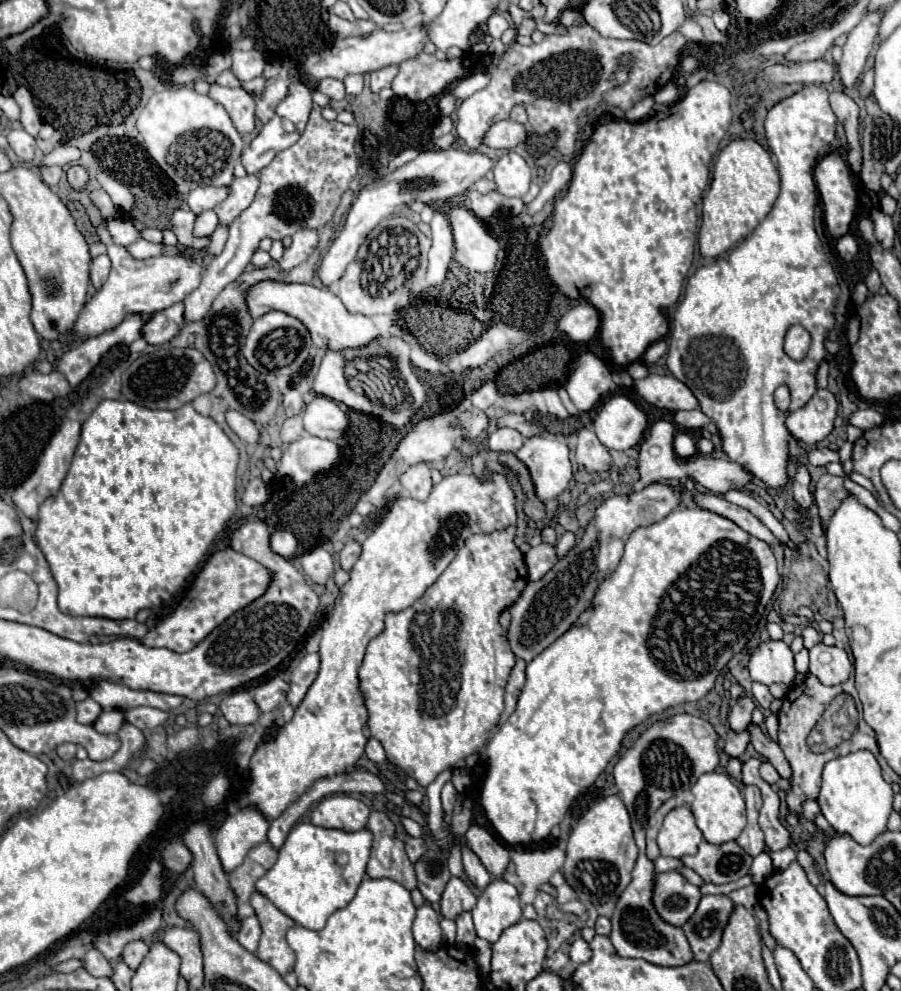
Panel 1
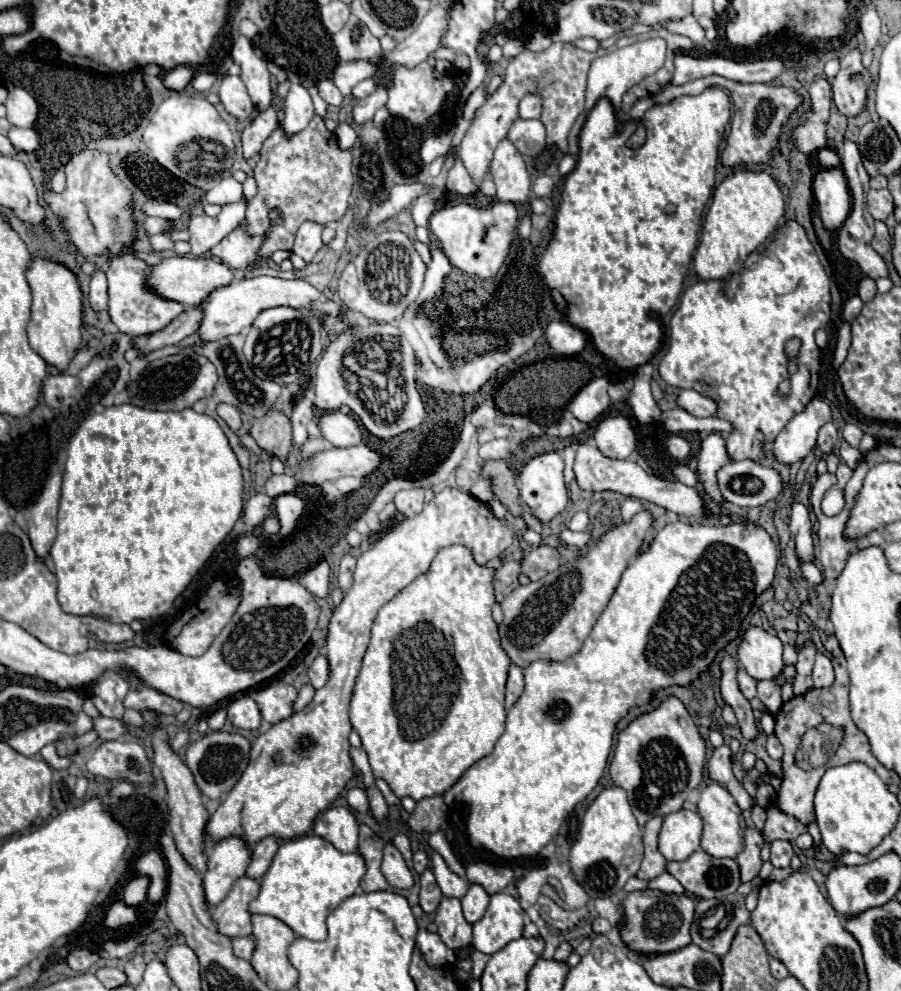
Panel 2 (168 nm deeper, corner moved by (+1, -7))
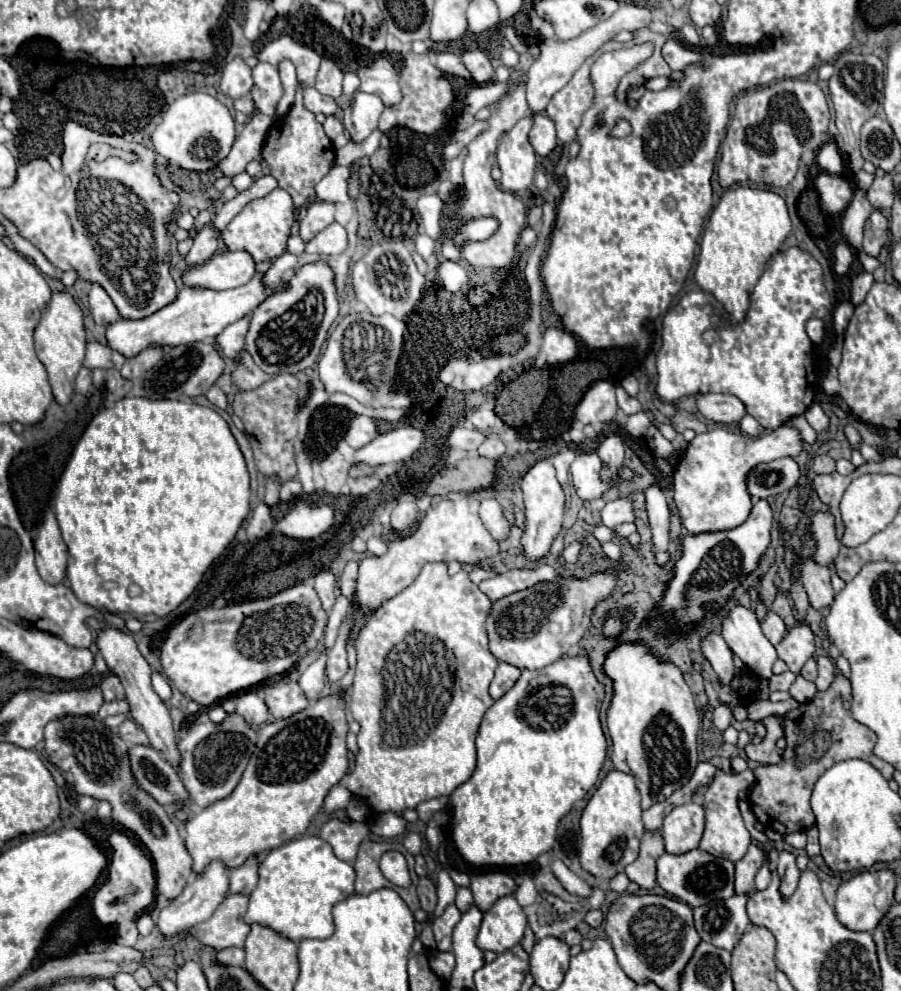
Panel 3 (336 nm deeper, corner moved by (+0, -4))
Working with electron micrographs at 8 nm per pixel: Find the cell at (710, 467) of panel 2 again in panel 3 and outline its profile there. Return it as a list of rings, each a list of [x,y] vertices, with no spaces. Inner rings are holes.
[[[782,425],[766,435],[762,435],[760,439],[752,441],[750,437],[744,435],[736,435],[730,433],[722,427],[706,431],[702,435],[696,435],[690,443],[688,449],[684,451],[676,471],[674,471],[674,501],[682,519],[682,525],[688,529],[688,533],[702,533],[702,531],[724,531],[724,529],[734,529],[740,523],[744,523],[748,519],[748,513],[752,509],[750,503],[750,493],[746,491],[746,473],[758,465],[758,463],[766,463],[766,461],[774,461],[780,457],[796,457],[802,451],[802,433],[796,427],[790,425]]]

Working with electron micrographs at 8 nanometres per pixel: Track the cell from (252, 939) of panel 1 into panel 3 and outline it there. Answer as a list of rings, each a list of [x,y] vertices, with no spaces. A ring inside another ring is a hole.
[[[230,947],[230,949],[218,951],[216,959],[224,965],[244,965],[244,955],[246,951],[242,947]]]

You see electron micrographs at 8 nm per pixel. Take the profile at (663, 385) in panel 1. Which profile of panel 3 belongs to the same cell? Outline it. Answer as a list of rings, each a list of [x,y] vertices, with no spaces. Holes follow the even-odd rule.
[[[720,393],[698,395],[696,407],[708,421],[716,421],[724,425],[738,423],[746,415],[742,401],[734,395],[720,395]]]

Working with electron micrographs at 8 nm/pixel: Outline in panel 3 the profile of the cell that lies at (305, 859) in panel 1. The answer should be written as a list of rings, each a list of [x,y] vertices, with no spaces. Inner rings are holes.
[[[304,835],[292,839],[272,851],[260,863],[260,879],[250,893],[250,903],[244,921],[260,923],[286,935],[292,941],[326,939],[334,933],[332,907],[354,893],[356,871],[350,863],[338,859],[320,837]]]

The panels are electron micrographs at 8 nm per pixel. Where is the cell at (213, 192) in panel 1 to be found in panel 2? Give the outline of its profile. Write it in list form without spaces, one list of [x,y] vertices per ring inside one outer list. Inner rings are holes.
[[[221,178],[205,196],[203,202],[205,204],[231,204],[231,202],[239,202],[243,198],[243,188],[235,178]]]

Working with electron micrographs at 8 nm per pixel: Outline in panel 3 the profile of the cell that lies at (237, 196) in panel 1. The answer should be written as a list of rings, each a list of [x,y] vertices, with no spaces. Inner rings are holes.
[[[206,225],[196,237],[194,237],[194,245],[190,249],[190,253],[186,255],[188,265],[200,265],[206,259],[210,259],[214,255],[218,247],[218,233],[212,225]]]

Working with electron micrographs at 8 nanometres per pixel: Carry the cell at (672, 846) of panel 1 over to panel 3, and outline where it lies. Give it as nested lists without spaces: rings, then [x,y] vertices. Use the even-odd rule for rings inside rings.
[[[686,803],[674,807],[666,815],[662,837],[666,851],[672,855],[682,855],[698,847],[704,833],[704,809],[696,803]]]

